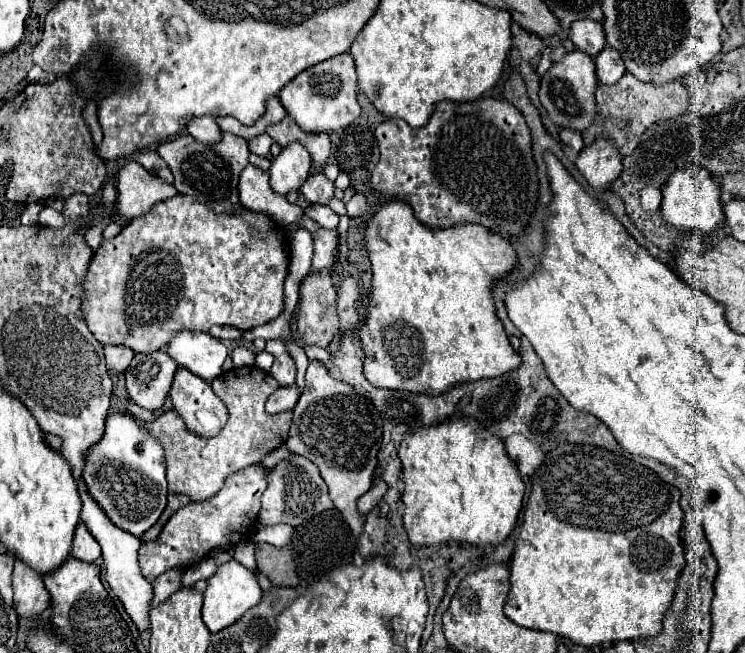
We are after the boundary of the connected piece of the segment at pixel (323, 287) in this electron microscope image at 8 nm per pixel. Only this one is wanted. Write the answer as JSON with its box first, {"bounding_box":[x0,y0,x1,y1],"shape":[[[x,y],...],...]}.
{"bounding_box":[297,271,337,347],"shape":[[[329,271],[309,273],[299,281],[297,337],[303,345],[327,347],[337,333],[337,317],[333,317],[335,285]]]}

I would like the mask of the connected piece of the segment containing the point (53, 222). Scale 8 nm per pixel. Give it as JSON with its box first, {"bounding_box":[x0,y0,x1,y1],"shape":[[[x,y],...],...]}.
{"bounding_box":[39,207,65,227],"shape":[[[43,207],[41,213],[39,213],[39,223],[41,225],[47,225],[47,227],[63,227],[65,225],[65,219],[53,207]]]}

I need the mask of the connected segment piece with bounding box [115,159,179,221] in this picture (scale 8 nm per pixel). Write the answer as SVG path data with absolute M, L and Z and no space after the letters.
M129 159L117 175L115 211L123 221L131 221L135 217L145 217L155 203L167 201L175 195L179 195L179 191L173 185L151 175L137 161Z

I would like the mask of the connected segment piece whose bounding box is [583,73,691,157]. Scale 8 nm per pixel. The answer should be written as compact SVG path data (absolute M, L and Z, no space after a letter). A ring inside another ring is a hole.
M625 73L625 77L615 85L599 85L595 91L595 99L597 99L597 111L601 115L599 119L601 135L597 135L597 123L595 123L583 133L583 141L585 145L591 145L603 135L607 135L607 139L615 141L615 149L619 151L621 157L627 157L629 153L633 153L633 149L637 149L637 145L641 143L641 137L645 135L645 129L651 129L653 125L665 119L681 117L691 109L691 95L681 81L671 81L667 85L653 85L653 83L643 83L635 79L631 73ZM623 119L629 121L627 133L623 133L619 127L617 129L613 127Z

